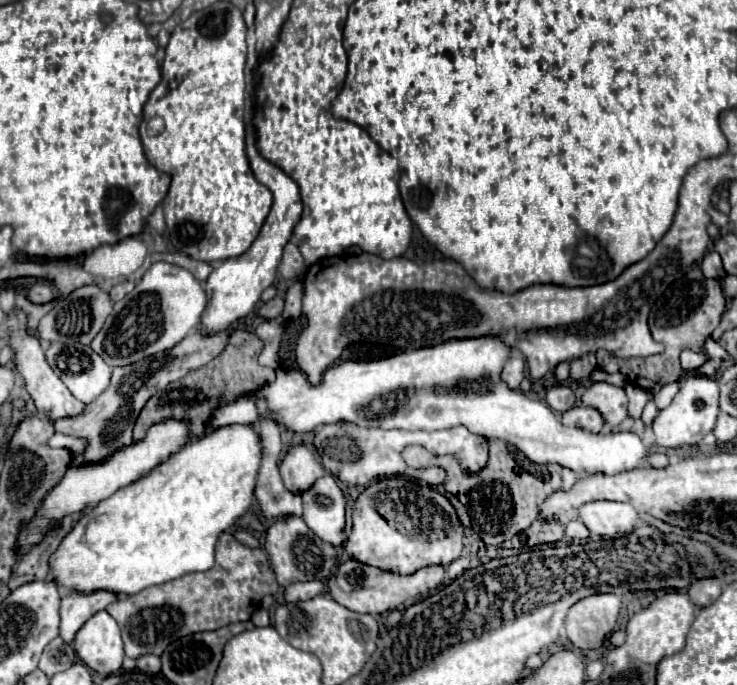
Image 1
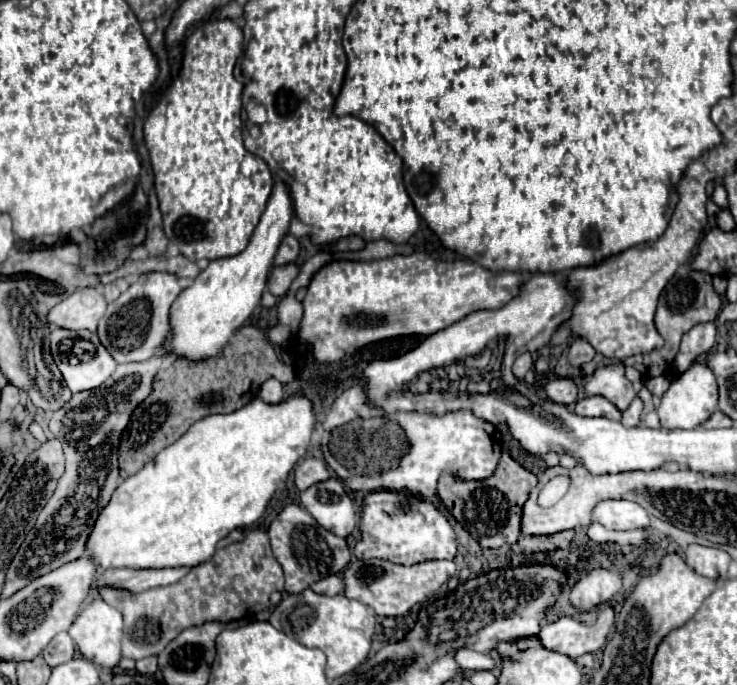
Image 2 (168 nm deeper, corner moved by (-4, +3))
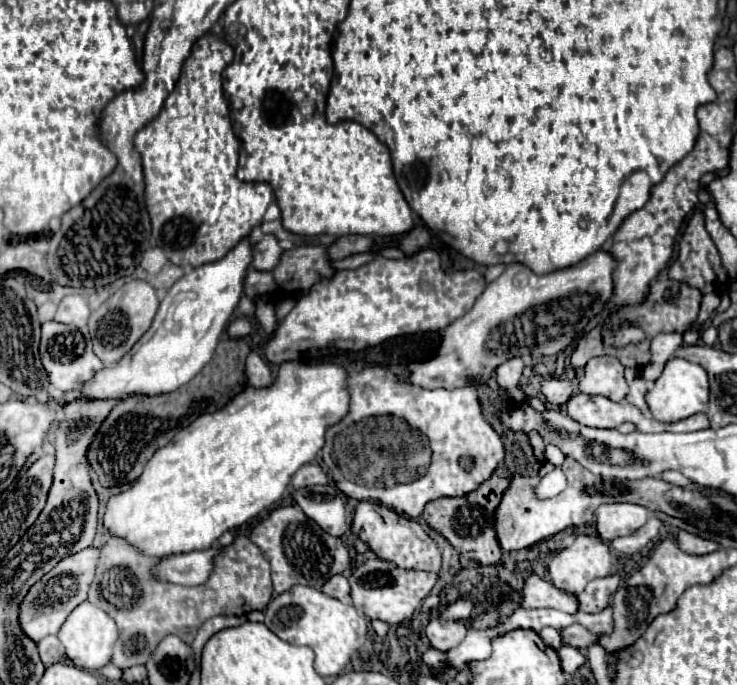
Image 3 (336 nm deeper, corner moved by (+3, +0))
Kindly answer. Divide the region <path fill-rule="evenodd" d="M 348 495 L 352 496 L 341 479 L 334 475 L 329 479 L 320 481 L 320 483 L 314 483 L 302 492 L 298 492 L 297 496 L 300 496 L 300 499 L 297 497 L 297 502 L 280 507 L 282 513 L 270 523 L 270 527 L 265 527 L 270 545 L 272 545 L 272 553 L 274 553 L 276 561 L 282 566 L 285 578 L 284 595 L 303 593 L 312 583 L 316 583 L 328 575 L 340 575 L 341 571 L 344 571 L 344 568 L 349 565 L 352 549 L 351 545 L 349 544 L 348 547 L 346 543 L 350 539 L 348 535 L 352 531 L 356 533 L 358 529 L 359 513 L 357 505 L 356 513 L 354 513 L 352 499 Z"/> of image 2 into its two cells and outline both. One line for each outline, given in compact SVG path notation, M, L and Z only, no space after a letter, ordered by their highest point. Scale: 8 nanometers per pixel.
M334 475L329 479L320 481L320 483L314 483L314 485L311 485L311 487L308 487L308 489L302 492L298 492L297 496L300 496L300 499L297 497L297 502L301 504L301 506L303 506L306 510L308 510L309 515L312 515L312 518L314 518L321 527L324 527L324 529L327 529L327 531L330 531L330 533L333 533L337 537L350 539L348 535L350 535L352 531L356 533L358 529L359 513L357 511L357 505L356 513L354 513L354 505L352 505L352 499L350 499L348 495L352 496L341 479Z
M298 502L286 504L280 510L282 513L265 529L272 545L272 553L282 566L285 578L284 595L303 593L312 583L328 575L340 575L352 558L351 545L346 545L348 539L337 537L321 527Z

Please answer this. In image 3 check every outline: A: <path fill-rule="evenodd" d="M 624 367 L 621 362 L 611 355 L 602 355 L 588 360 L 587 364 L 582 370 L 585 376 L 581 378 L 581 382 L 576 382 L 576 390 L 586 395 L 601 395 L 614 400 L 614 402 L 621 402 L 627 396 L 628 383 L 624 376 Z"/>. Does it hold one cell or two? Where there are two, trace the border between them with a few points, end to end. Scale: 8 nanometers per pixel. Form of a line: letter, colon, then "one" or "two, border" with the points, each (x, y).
A: one

